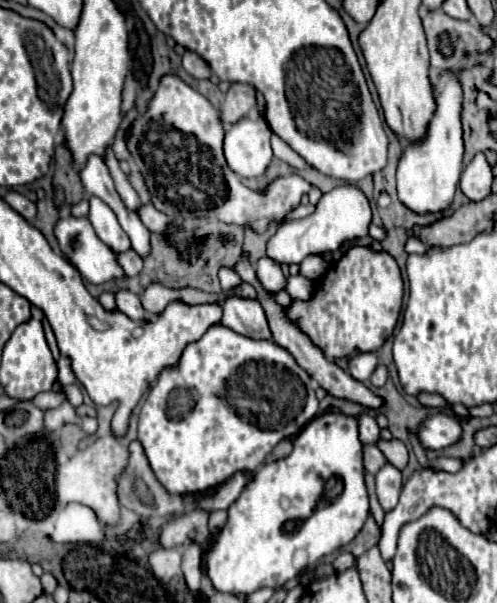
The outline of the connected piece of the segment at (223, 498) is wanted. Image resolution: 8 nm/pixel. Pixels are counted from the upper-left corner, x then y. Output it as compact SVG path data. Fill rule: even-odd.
M239 471L237 475L233 475L233 479L229 479L227 483L223 483L213 495L201 497L197 501L197 507L203 511L215 511L215 509L227 509L241 493L241 489L245 487L245 483L253 477L253 473L245 473Z

